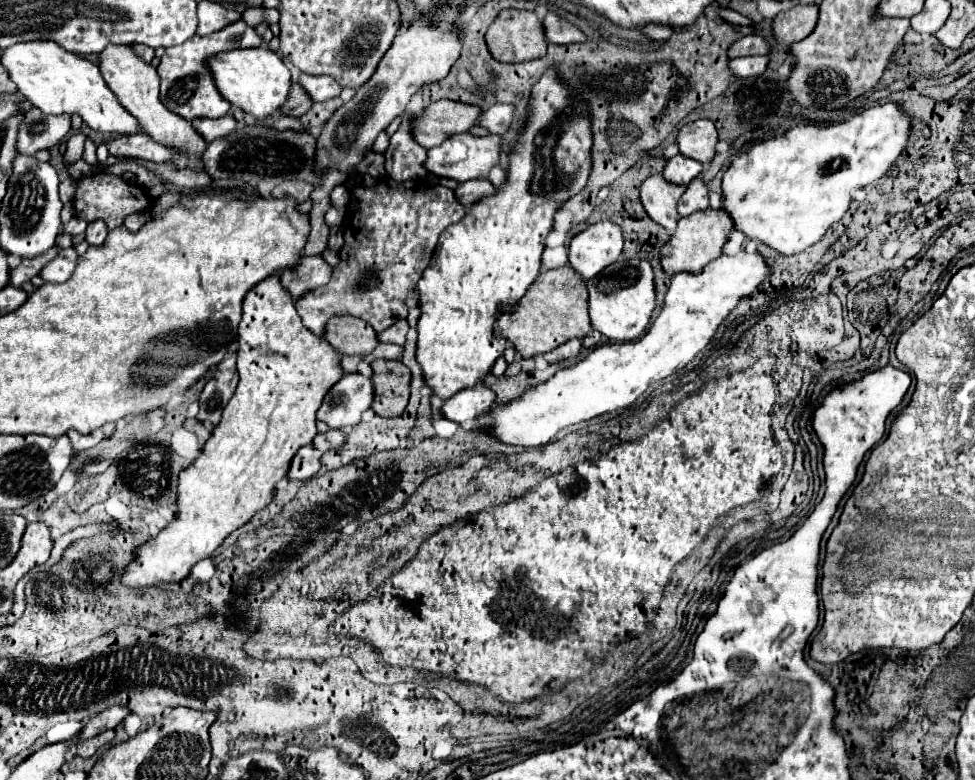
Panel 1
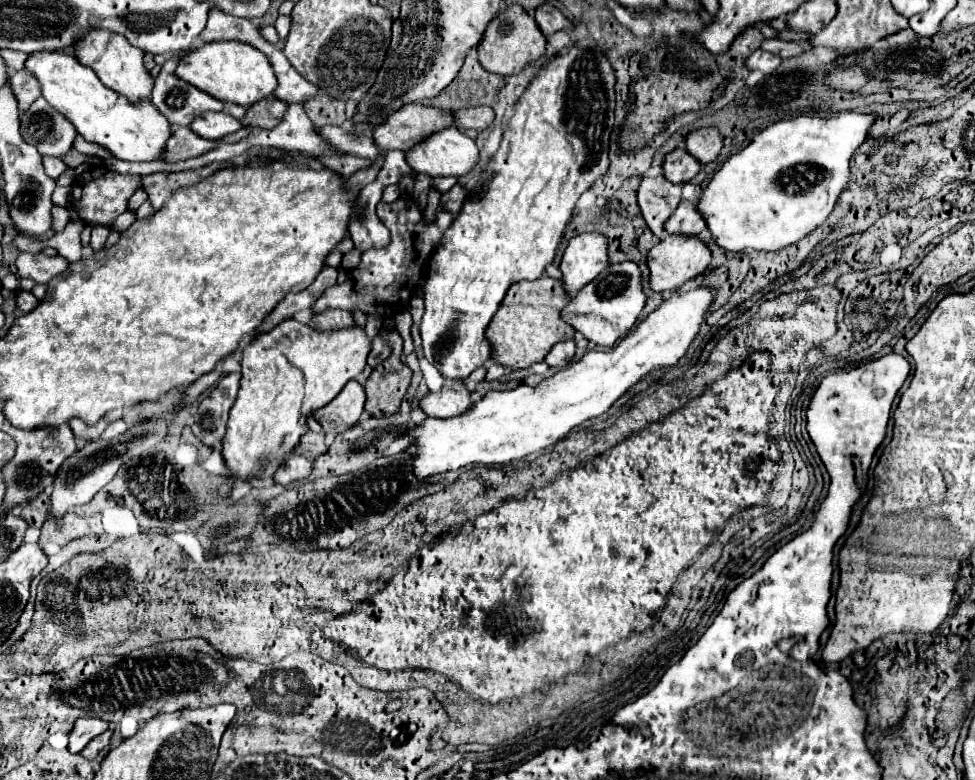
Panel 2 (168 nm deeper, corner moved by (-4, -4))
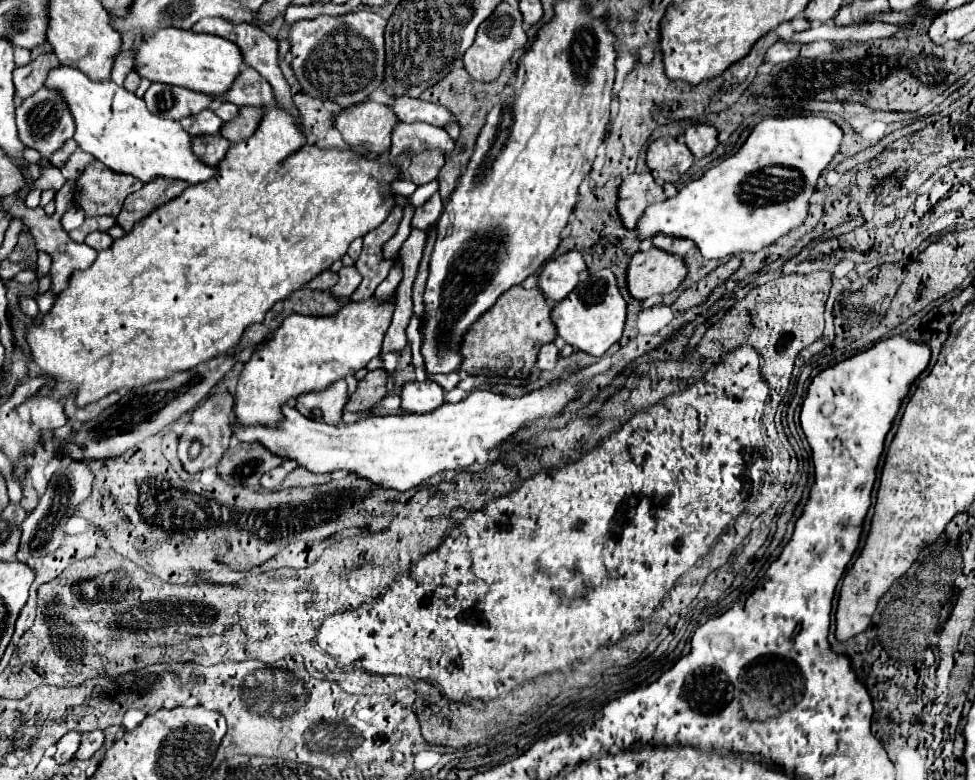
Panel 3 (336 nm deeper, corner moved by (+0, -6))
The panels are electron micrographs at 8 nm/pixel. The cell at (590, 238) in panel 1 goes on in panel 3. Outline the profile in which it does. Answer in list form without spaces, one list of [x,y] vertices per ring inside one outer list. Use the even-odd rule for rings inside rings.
[[[568,251],[550,259],[538,275],[538,289],[548,301],[562,301],[578,283],[578,275],[586,271],[586,263],[578,251]]]

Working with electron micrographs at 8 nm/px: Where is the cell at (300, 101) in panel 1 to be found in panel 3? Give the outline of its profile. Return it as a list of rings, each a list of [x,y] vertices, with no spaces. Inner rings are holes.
[[[240,107],[238,115],[232,121],[224,123],[224,127],[220,129],[220,135],[232,143],[244,141],[256,131],[260,115],[262,115],[260,107]]]

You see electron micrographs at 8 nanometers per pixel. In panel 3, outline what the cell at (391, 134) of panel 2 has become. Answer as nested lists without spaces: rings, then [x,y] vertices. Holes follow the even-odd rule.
[[[364,101],[344,107],[334,117],[334,127],[342,133],[346,145],[364,145],[372,153],[390,149],[390,133],[398,123],[392,109],[384,103]]]

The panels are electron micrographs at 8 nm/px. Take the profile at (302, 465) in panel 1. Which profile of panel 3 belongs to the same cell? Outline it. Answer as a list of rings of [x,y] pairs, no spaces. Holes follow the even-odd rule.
[[[276,467],[276,469],[268,471],[268,473],[264,473],[262,479],[260,479],[260,483],[262,483],[264,489],[272,491],[272,489],[278,489],[278,487],[280,487],[280,483],[284,481],[286,475],[288,475],[288,473],[286,473],[282,467]]]

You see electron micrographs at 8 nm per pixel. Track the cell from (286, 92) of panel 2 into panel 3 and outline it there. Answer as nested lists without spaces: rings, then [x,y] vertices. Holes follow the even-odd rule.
[[[242,67],[234,85],[224,95],[220,95],[218,101],[228,101],[238,107],[244,107],[244,105],[262,107],[262,105],[274,103],[274,93],[270,83],[262,75],[258,75],[250,67]]]

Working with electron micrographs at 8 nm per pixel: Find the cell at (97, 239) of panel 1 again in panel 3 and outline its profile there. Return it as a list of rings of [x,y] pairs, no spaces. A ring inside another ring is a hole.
[[[94,231],[94,233],[90,233],[86,237],[86,245],[90,245],[96,251],[102,251],[102,249],[112,245],[112,237],[108,233],[104,233],[104,231]]]

